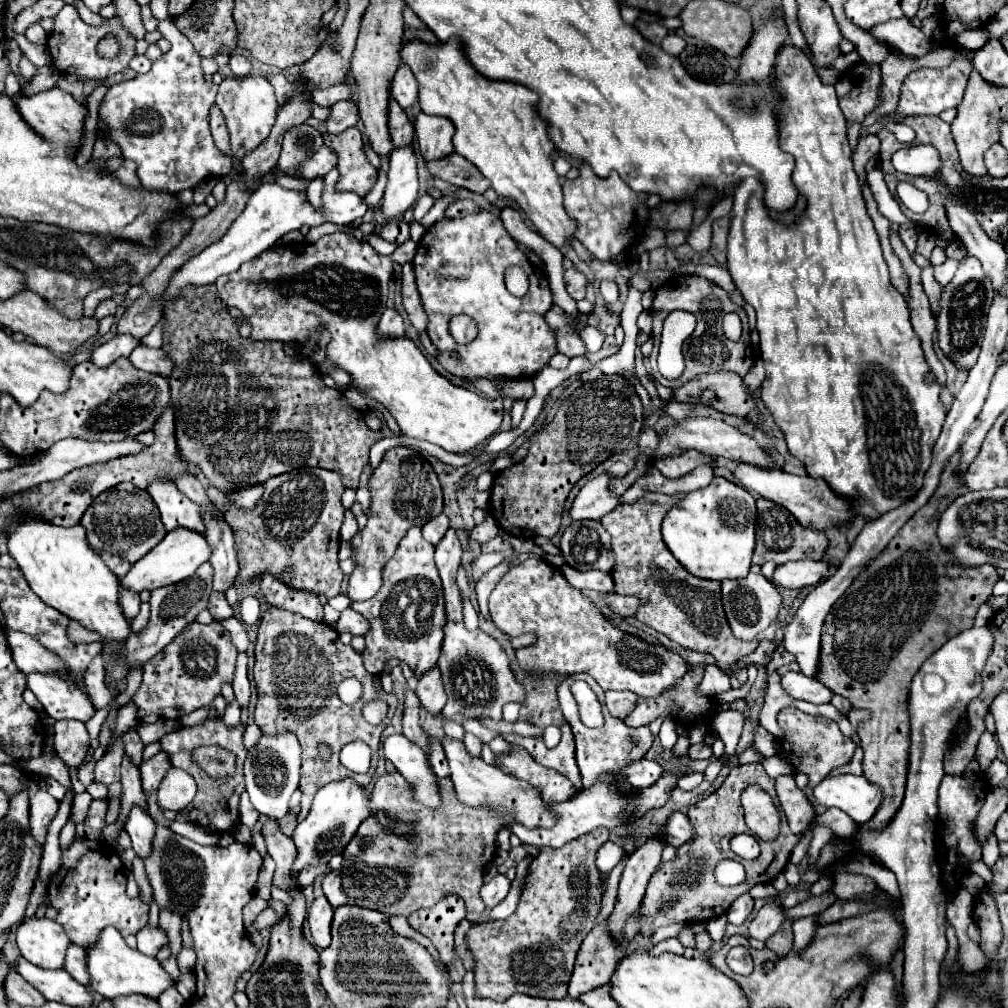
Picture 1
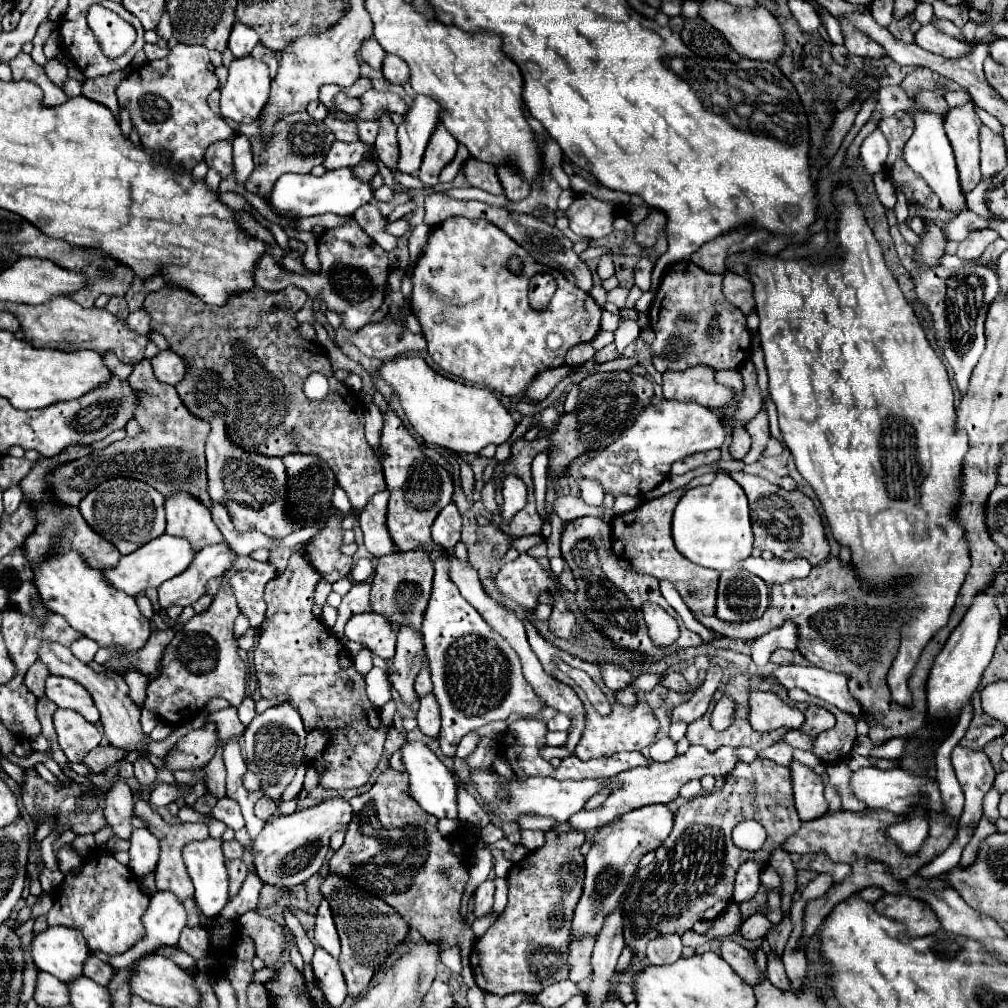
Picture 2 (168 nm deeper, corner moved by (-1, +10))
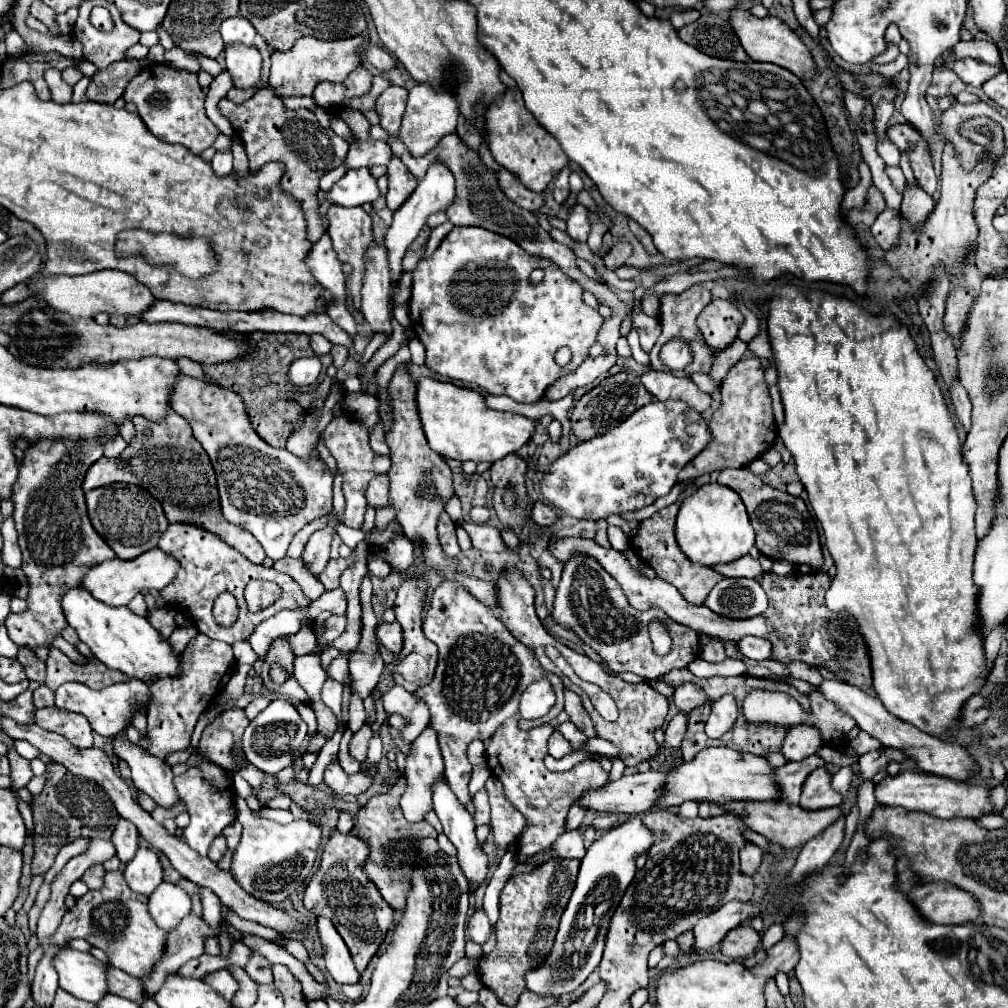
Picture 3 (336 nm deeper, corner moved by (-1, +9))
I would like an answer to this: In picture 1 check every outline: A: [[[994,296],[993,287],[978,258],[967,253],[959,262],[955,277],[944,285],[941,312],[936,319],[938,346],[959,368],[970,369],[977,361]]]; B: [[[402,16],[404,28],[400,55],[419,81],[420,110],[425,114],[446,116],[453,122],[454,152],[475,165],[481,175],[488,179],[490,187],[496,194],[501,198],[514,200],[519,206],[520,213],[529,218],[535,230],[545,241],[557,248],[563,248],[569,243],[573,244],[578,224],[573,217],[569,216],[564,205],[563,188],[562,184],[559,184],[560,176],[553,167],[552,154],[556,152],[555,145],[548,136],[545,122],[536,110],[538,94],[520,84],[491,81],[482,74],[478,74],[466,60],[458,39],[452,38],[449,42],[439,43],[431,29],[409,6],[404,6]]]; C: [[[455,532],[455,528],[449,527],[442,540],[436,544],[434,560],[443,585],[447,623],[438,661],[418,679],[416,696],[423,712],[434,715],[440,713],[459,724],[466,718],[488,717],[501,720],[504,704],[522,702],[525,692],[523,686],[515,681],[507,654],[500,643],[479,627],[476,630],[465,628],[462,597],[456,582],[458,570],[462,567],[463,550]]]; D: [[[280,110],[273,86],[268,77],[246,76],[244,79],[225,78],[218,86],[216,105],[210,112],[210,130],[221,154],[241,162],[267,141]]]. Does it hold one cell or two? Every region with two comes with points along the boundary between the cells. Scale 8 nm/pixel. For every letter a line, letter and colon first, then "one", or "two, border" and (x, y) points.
A: one
B: two, border (438, 43), (427, 44), (423, 41), (411, 40), (402, 45)
C: two, border (437, 663), (447, 697), (441, 712)
D: two, border (216, 105), (224, 117), (228, 154)

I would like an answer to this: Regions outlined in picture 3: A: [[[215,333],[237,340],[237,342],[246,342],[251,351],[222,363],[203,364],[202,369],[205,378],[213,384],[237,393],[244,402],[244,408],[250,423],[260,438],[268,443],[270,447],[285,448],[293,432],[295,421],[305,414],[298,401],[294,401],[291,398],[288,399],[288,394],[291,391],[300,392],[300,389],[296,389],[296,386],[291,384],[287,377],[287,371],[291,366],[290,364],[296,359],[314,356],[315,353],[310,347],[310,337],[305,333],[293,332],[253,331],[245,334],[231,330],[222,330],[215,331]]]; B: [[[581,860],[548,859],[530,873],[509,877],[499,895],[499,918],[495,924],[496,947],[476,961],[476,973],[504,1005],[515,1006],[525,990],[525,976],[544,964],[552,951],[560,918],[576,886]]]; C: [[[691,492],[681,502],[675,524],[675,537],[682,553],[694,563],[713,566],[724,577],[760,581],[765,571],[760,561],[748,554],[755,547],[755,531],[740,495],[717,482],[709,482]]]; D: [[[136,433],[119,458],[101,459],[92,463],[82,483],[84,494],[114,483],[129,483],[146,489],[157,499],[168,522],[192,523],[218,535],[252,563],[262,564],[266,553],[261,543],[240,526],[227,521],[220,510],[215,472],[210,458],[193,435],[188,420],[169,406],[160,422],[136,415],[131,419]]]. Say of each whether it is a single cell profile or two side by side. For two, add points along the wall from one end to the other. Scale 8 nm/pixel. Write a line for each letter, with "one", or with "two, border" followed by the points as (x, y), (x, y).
A: one
B: one
C: two, border (748, 555), (745, 554), (730, 562), (713, 566)
D: one

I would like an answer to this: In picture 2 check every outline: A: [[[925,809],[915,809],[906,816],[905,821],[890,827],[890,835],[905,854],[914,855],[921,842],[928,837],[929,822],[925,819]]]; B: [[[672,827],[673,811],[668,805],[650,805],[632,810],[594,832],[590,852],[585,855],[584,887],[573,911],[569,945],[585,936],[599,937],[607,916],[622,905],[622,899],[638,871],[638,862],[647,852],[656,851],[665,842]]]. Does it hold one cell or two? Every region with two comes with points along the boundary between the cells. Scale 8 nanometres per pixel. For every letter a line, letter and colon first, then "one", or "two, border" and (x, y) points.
A: one
B: one

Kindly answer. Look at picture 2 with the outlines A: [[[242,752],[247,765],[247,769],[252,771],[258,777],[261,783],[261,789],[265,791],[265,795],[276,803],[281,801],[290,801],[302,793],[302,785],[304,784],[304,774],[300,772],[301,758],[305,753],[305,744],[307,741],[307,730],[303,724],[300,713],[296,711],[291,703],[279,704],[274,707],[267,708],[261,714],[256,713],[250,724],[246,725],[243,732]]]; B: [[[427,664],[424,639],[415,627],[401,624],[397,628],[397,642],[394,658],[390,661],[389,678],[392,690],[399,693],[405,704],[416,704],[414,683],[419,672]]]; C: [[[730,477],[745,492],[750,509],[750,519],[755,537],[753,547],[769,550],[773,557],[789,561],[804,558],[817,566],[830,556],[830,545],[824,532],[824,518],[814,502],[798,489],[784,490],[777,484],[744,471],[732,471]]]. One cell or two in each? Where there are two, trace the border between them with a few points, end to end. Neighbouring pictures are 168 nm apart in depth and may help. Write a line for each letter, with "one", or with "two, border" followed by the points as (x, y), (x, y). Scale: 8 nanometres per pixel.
A: two, border (298, 770), (280, 794), (279, 798), (281, 800)
B: one
C: one

